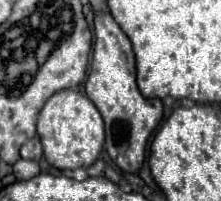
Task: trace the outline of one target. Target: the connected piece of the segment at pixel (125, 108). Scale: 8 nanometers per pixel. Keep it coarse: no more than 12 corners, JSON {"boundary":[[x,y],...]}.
{"boundary":[[96,16],[86,94],[106,150],[140,172],[162,100],[144,98],[128,36]]}

